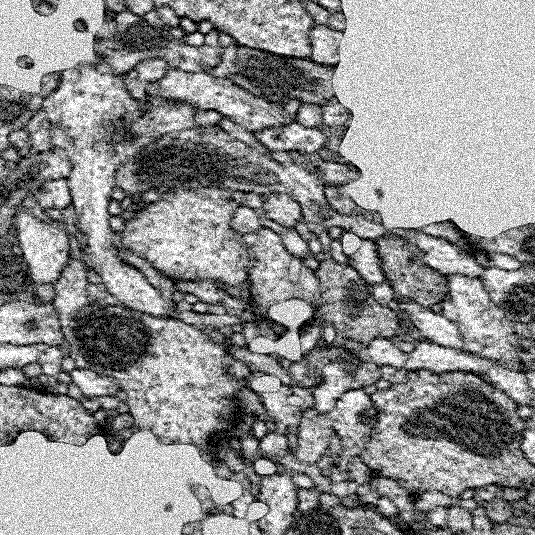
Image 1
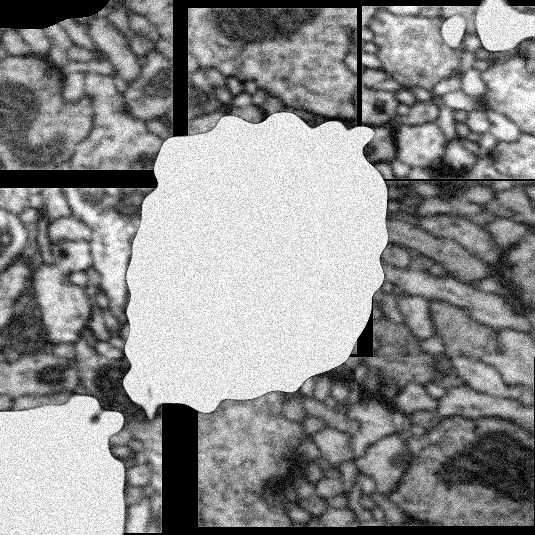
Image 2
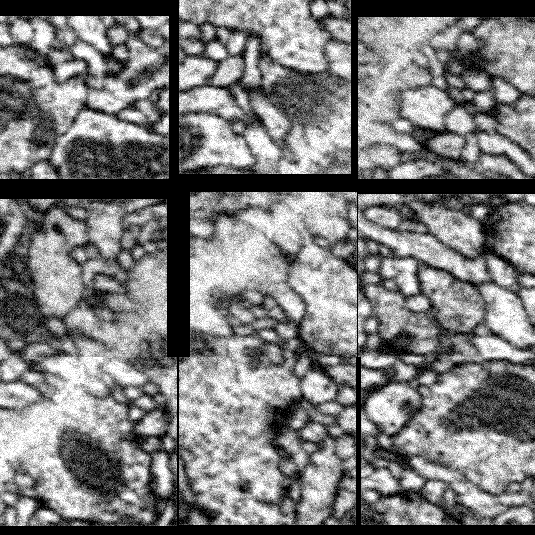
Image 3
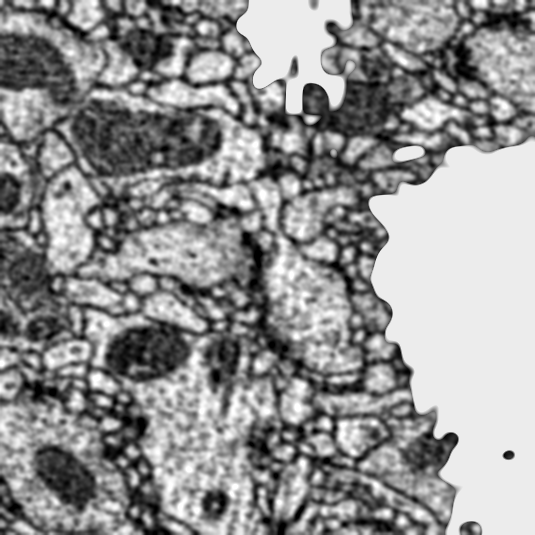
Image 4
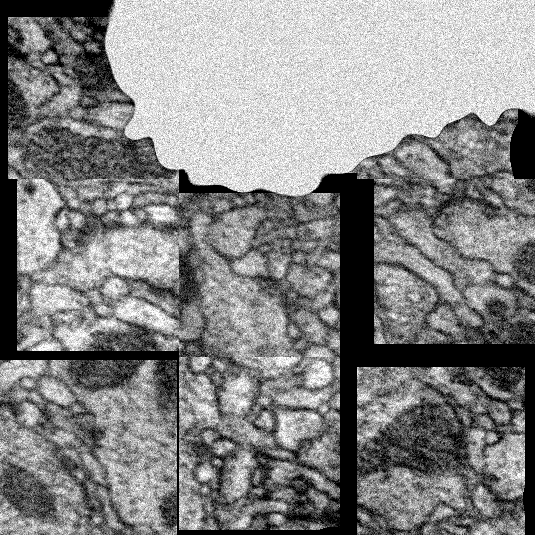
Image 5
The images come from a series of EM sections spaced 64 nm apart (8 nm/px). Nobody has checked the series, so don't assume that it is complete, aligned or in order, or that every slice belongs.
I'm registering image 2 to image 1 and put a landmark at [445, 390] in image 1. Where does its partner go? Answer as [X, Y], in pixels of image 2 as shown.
[480, 436]

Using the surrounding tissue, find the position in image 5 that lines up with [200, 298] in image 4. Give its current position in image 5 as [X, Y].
[168, 297]

